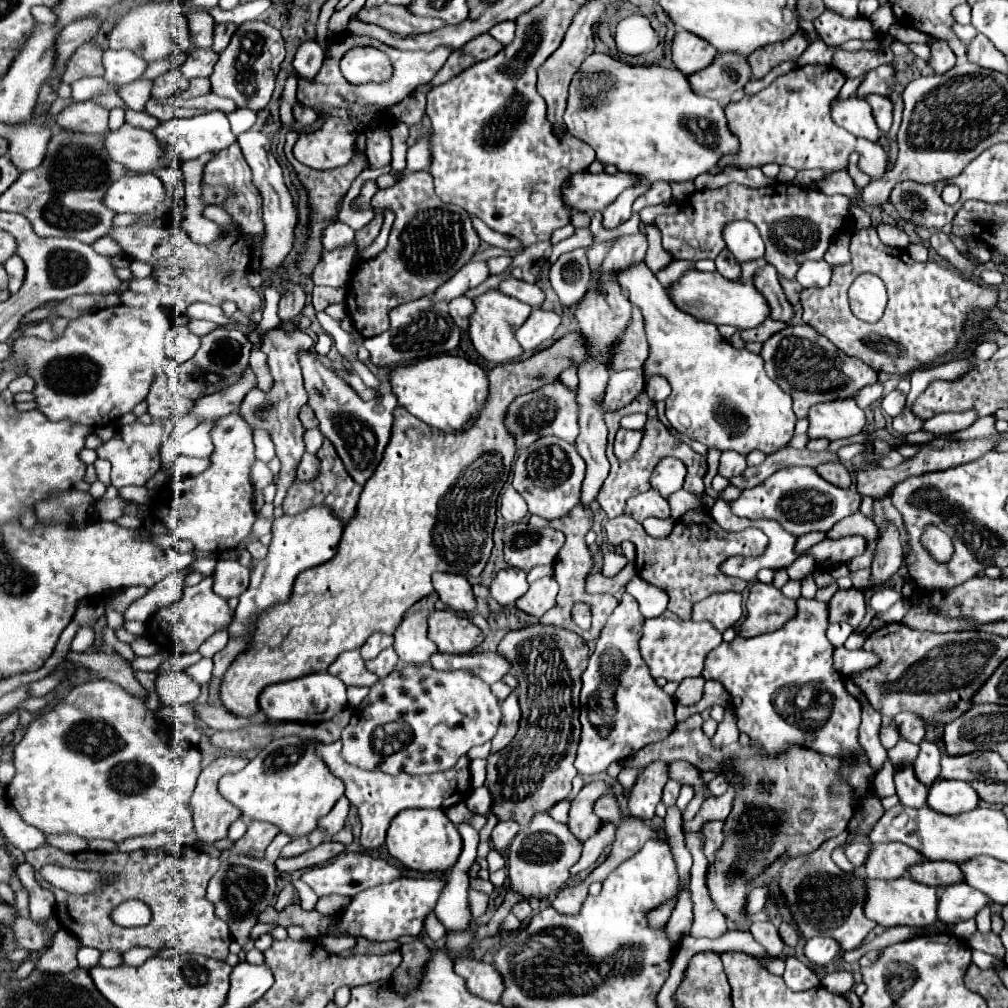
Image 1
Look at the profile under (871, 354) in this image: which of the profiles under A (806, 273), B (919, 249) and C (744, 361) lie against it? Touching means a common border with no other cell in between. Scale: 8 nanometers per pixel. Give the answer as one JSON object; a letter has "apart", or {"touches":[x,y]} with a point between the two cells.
{"A":{"touches":[824,285]},"B":{"touches":[914,259]},"C":"apart"}

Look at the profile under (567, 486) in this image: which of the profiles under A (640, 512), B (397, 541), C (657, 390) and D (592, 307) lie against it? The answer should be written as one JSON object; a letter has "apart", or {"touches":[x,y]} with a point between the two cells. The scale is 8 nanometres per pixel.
{"A":"apart","B":{"touches":[512,466]},"C":"apart","D":{"touches":[584,471]}}

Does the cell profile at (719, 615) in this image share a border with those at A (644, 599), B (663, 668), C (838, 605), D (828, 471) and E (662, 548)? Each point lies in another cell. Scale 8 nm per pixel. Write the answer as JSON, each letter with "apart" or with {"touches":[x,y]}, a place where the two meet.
{"A":"apart","B":{"touches":[709,623]},"C":"apart","D":"apart","E":{"touches":[708,597]}}

